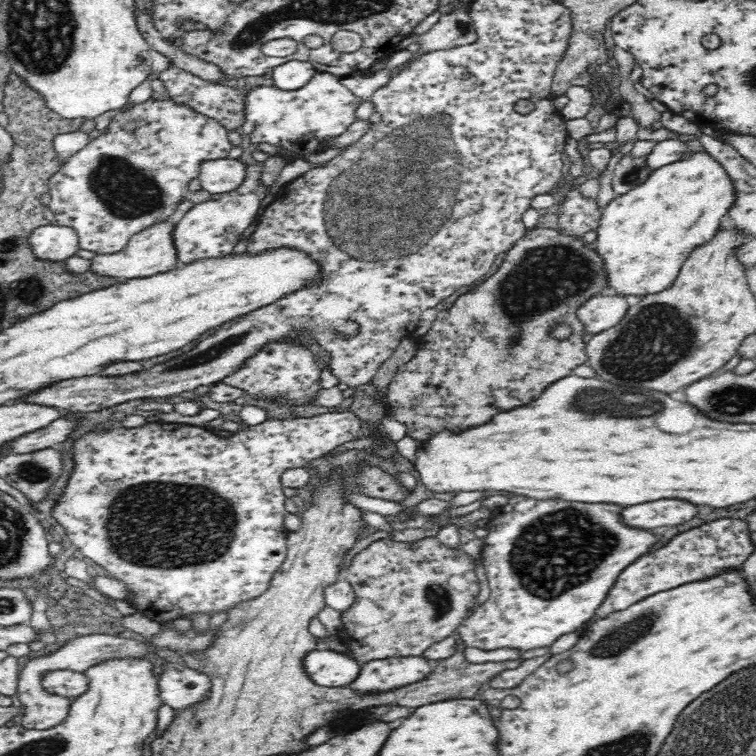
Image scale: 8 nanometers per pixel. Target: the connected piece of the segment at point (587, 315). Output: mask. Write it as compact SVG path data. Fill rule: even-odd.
M619 294L594 295L578 310L578 320L583 324L585 332L598 334L616 326L627 313L629 307L626 296Z

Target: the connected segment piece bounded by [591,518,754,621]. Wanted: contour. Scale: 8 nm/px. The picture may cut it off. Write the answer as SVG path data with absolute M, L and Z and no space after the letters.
M722 518L722 520L714 520L710 524L704 524L700 528L682 532L682 534L674 536L666 546L662 546L654 552L648 552L648 554L640 556L638 560L631 562L630 566L627 566L626 570L623 570L622 574L618 576L618 580L614 582L612 590L608 591L606 598L596 609L591 621L604 618L611 612L624 610L624 608L632 606L634 602L651 594L670 590L682 583L717 575L728 567L742 569L742 563L752 552L754 552L754 548L752 548L748 526L742 520Z

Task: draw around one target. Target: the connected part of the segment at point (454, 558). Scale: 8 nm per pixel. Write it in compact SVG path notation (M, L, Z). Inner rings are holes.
M438 537L416 542L395 542L378 539L356 554L350 566L340 572L354 587L355 601L341 614L342 630L338 638L348 646L346 654L358 662L384 660L392 657L422 655L430 646L454 634L461 622L476 606L482 583L475 571L474 559L461 546L451 548Z

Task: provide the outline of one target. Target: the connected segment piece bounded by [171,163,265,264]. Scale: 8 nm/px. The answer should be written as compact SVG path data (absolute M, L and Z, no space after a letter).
M260 163L248 165L242 186L232 192L212 194L209 200L194 205L181 219L174 221L171 237L180 264L227 255L234 250L234 246L240 241L240 236L259 215L265 193L265 188L259 183L260 173Z

